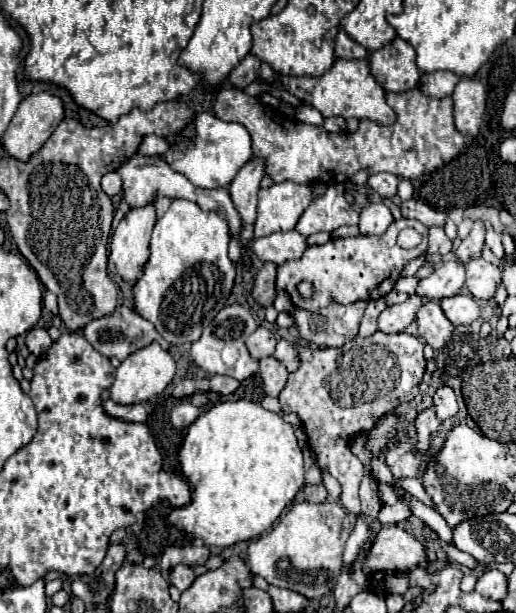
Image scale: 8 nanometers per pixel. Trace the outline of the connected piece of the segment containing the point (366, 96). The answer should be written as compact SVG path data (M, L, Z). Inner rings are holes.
M336 59L334 65L320 77L292 77L292 75L278 75L278 81L286 91L300 97L300 101L310 103L316 107L324 117L356 117L356 119L372 119L376 123L392 123L396 119L394 111L384 101L384 89L376 83L374 75L370 73L368 59Z

